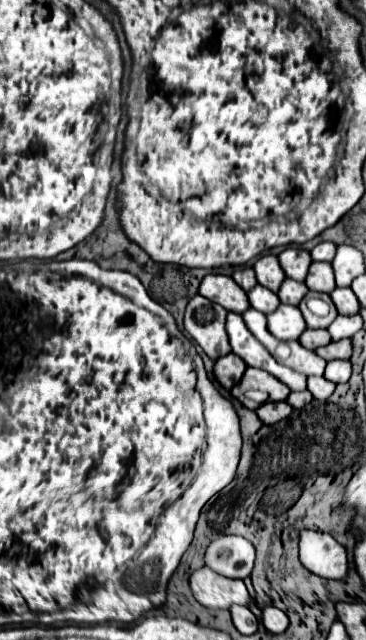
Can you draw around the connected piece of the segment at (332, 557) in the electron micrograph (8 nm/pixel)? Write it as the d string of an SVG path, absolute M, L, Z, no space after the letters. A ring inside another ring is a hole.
M302 530L300 532L300 562L314 574L322 578L342 580L348 572L346 554L342 554L342 546L324 532Z

